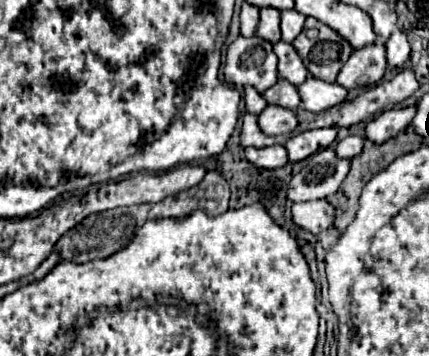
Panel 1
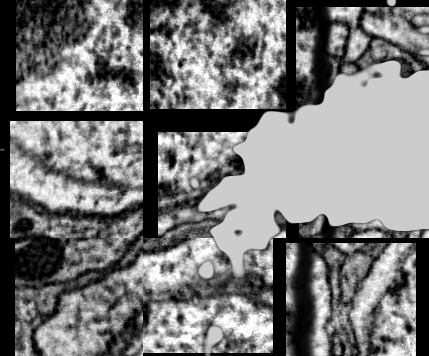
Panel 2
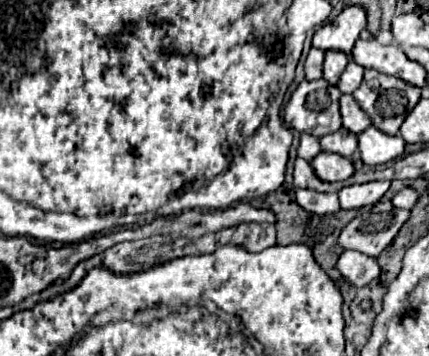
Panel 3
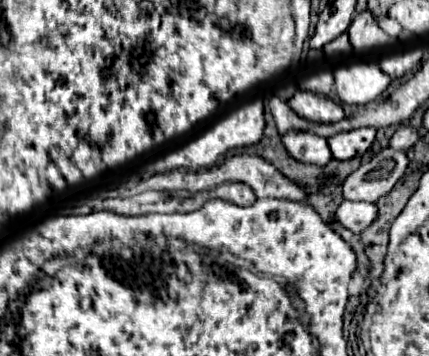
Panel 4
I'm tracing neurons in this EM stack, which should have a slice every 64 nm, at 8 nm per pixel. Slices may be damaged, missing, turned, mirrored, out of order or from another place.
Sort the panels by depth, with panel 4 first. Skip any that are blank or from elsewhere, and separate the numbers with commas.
4, 3, 2, 1

